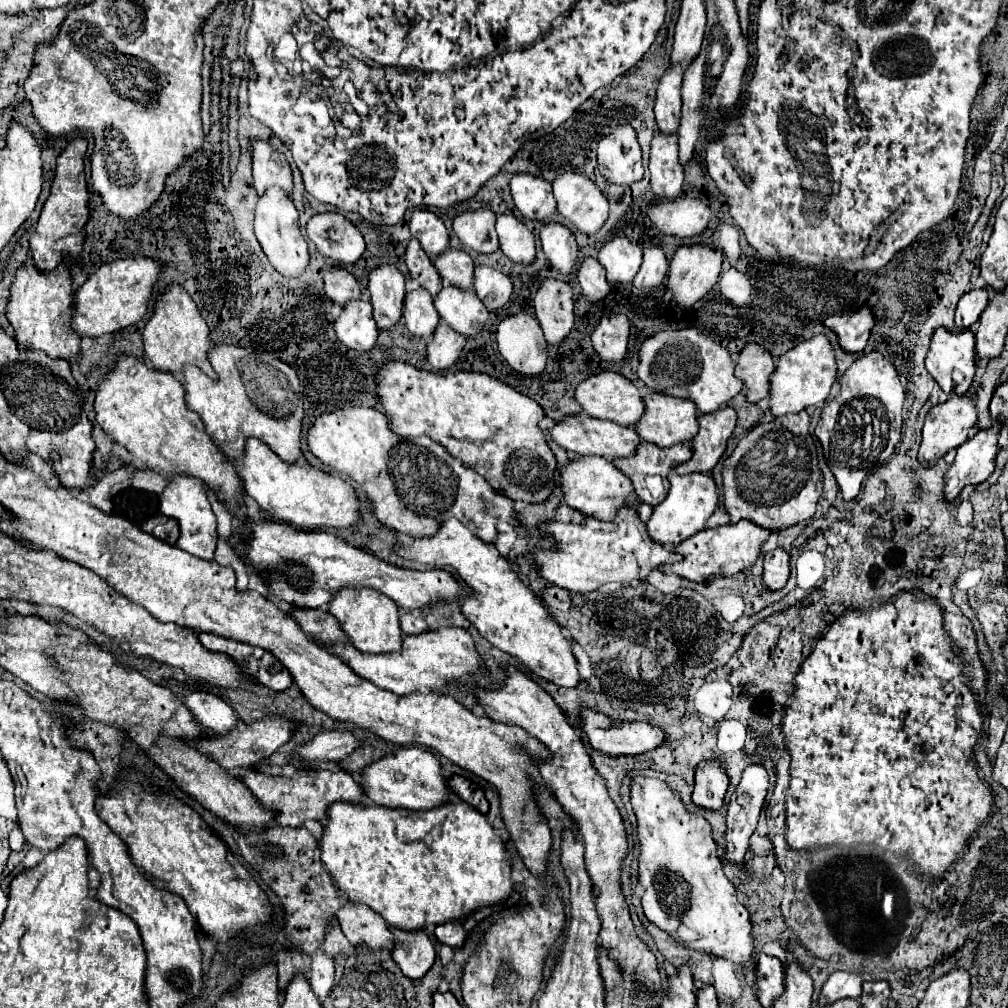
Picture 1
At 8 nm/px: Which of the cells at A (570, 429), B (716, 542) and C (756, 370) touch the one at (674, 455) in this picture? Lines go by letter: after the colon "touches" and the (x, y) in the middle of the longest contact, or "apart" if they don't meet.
A: touches (627, 456)
B: apart
C: apart

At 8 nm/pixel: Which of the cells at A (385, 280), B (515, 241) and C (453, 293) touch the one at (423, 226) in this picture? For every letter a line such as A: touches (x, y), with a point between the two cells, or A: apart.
A: apart
B: apart
C: apart

